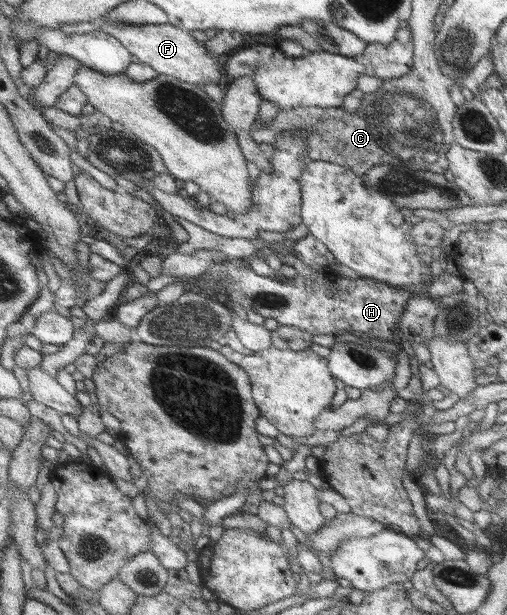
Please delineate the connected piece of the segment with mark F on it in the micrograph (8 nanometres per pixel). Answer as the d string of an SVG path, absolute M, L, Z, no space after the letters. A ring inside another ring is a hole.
M168 22L166 24L128 24L104 23L101 29L117 38L142 64L147 64L162 75L170 75L184 82L203 86L210 82L220 82L225 74L224 66L216 61L215 56L210 56L209 49L204 43L198 42L194 36L185 29L178 28Z

